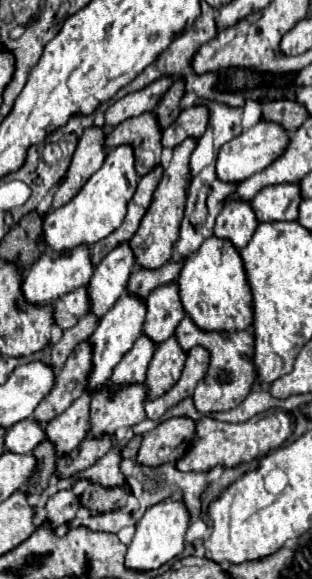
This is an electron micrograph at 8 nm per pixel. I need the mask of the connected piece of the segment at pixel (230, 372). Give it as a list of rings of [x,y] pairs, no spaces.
[[[186,316],[176,328],[176,338],[182,350],[204,346],[210,352],[208,374],[198,382],[194,392],[194,404],[202,414],[232,410],[250,394],[252,384],[256,382],[256,368],[252,364],[252,336],[248,332],[236,332],[234,336],[224,332],[200,332],[200,328]]]

